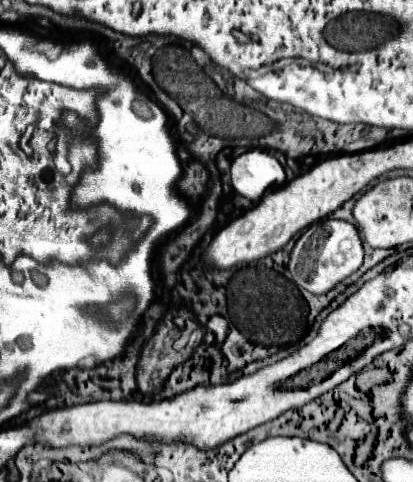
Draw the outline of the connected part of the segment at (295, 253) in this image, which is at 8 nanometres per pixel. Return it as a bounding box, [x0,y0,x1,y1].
[288,218,364,296]

